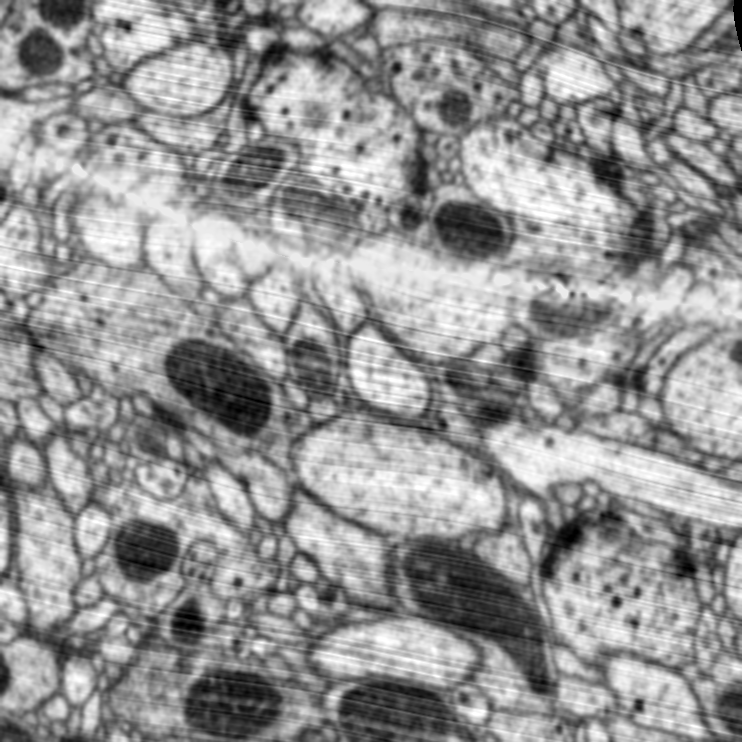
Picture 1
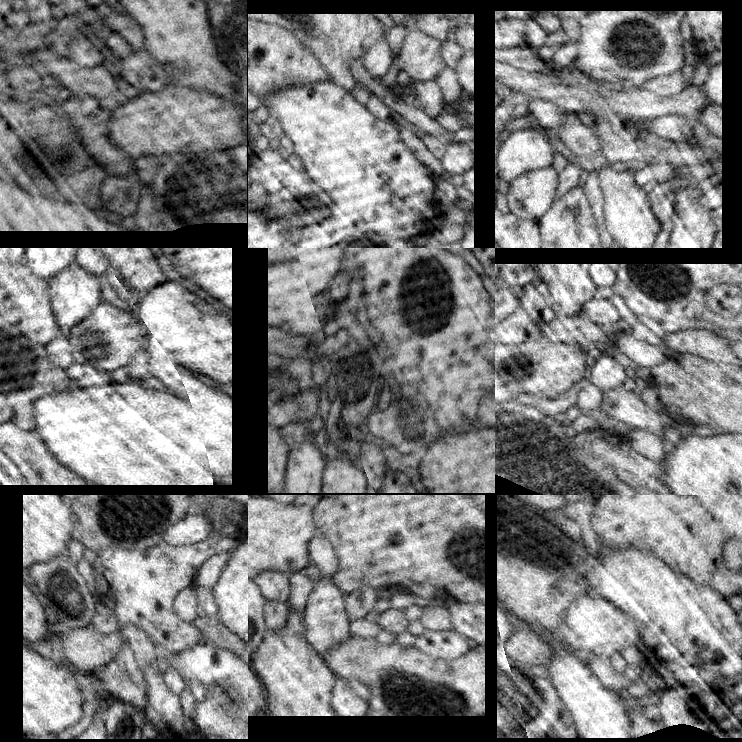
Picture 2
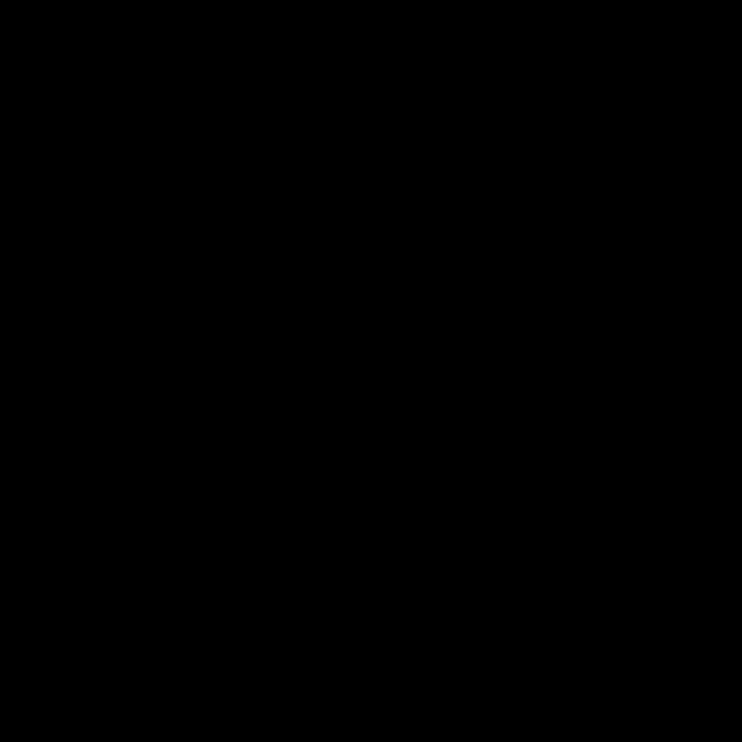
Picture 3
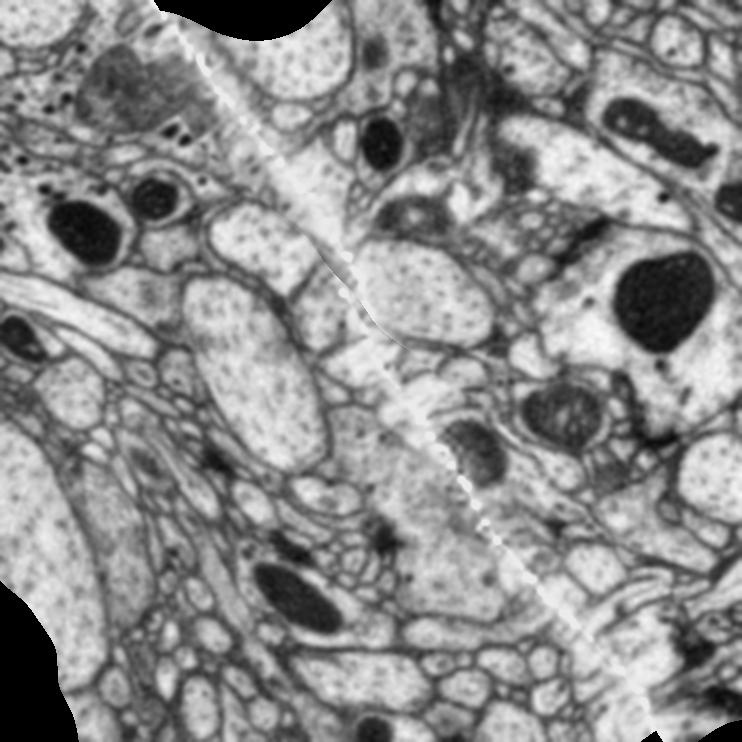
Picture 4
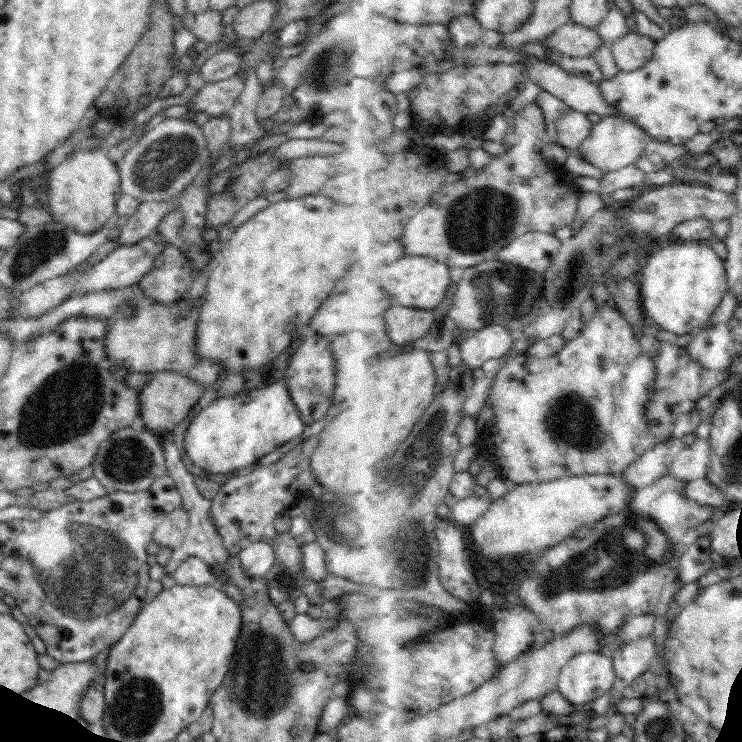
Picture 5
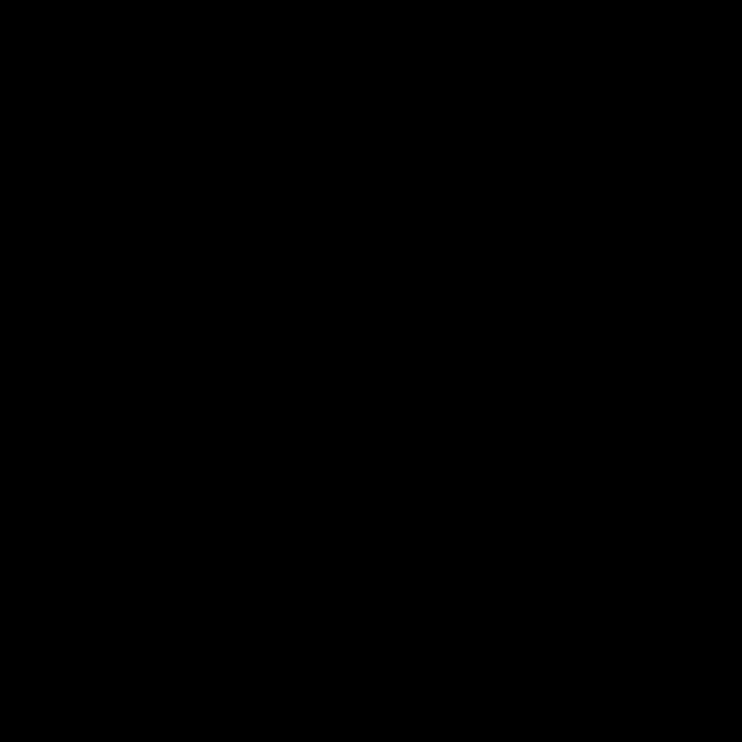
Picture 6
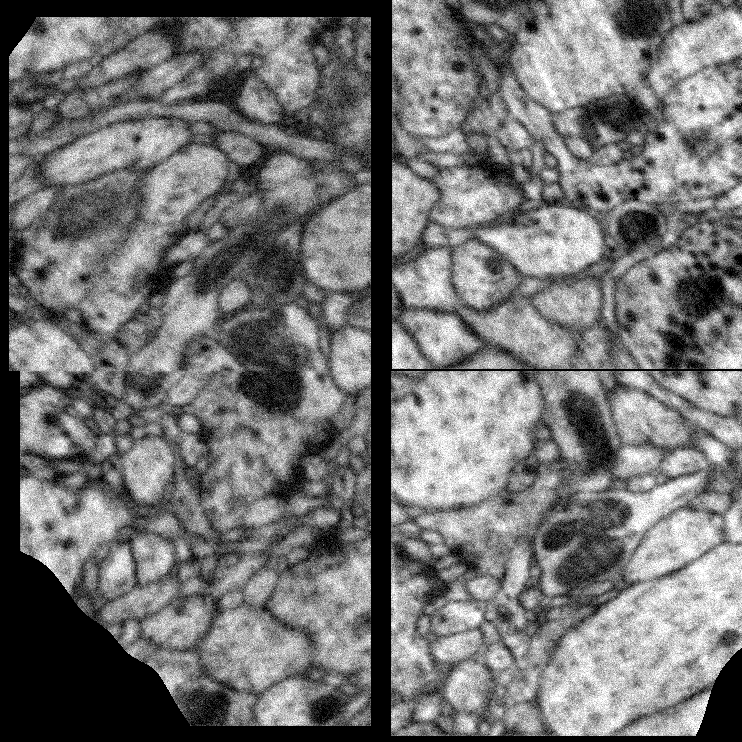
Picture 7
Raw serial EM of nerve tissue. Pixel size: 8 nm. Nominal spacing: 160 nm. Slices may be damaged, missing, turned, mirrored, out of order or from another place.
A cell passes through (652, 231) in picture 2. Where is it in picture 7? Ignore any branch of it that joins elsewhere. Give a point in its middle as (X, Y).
(148, 466)

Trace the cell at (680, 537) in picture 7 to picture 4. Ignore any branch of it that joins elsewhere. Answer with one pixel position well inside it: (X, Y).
(72, 388)

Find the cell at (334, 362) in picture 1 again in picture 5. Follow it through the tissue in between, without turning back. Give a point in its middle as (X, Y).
(309, 375)

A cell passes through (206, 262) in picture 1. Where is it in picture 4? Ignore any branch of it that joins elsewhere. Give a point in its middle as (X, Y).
(563, 472)

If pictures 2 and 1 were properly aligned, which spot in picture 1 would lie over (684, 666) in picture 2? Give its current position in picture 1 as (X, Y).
(628, 731)

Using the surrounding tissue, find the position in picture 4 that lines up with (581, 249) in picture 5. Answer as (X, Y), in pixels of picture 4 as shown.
(616, 498)

